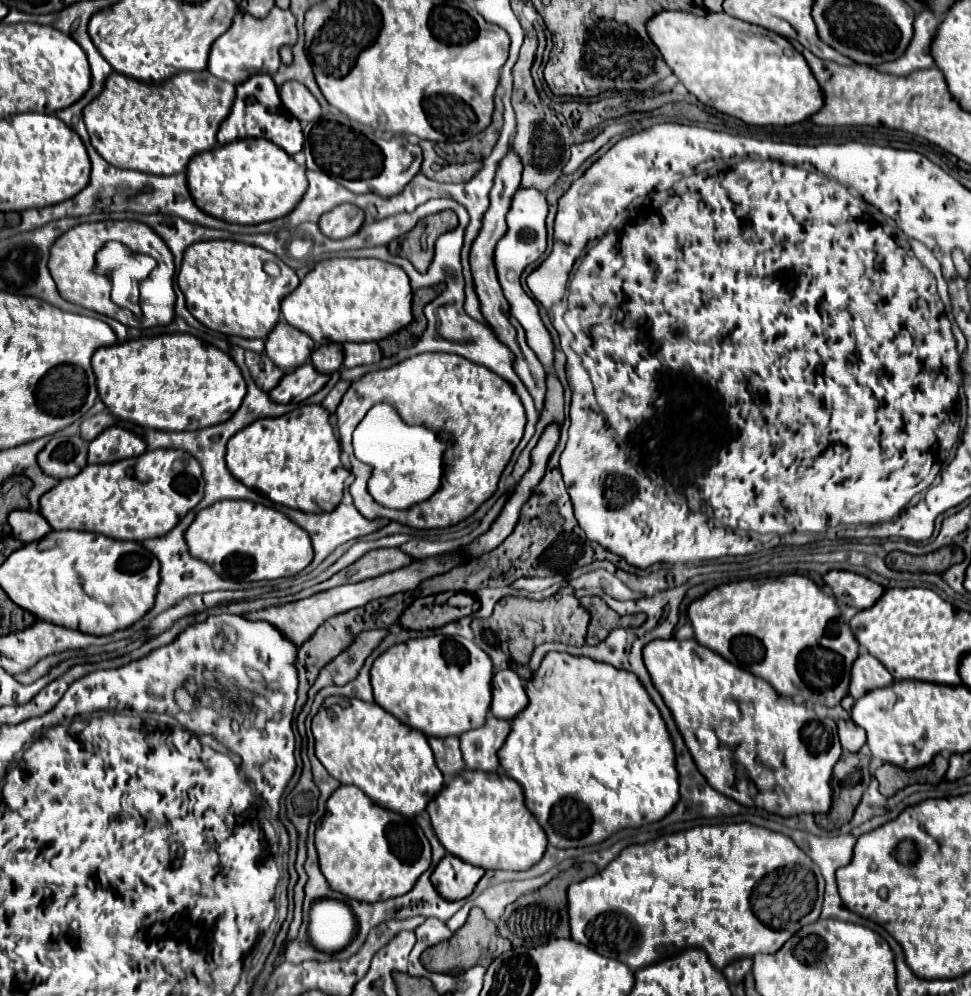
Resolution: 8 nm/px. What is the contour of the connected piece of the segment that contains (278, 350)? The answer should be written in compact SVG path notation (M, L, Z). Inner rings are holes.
M280 320L266 338L266 354L282 370L294 370L296 366L302 366L312 354L314 346L316 344L308 334L292 328L284 320Z

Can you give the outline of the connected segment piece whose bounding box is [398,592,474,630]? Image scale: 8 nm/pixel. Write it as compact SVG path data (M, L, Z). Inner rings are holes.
M450 592L426 596L426 598L416 598L400 616L400 626L404 630L430 630L430 628L440 628L448 622L454 622L462 616L472 614L474 610L470 606L466 608L454 608L448 606Z

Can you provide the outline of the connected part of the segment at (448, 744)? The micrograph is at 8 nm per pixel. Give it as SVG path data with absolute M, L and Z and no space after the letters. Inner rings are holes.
M428 736L428 744L434 752L436 766L440 768L442 774L458 774L464 768L458 738L454 738L454 736L448 736L448 738Z

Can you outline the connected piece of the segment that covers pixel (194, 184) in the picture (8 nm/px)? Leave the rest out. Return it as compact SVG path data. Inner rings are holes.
M252 138L196 154L186 166L186 178L194 204L206 214L234 224L260 224L282 218L298 204L308 186L304 170L272 142Z

